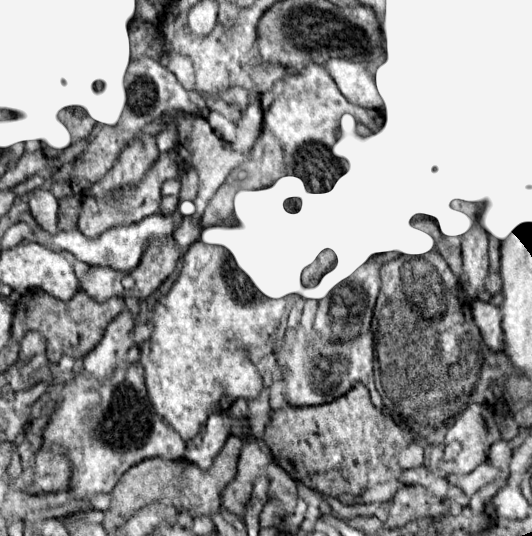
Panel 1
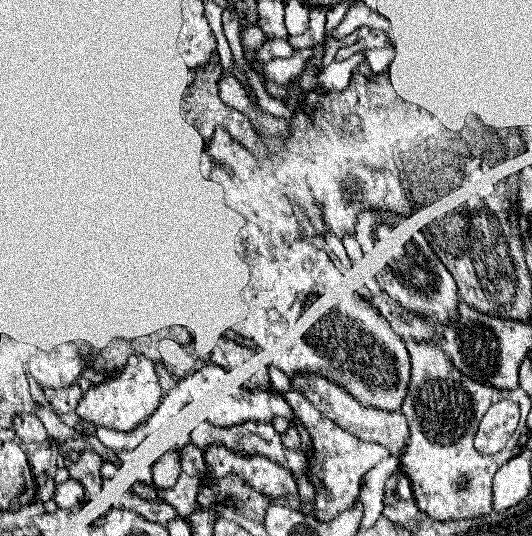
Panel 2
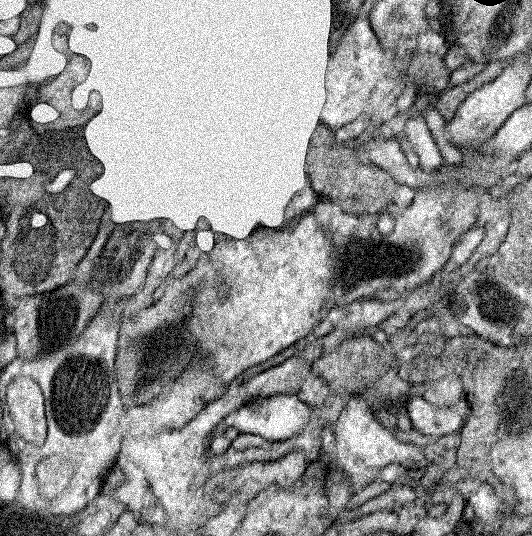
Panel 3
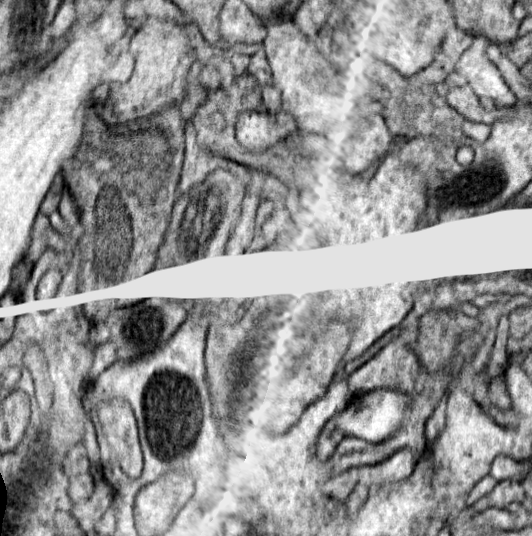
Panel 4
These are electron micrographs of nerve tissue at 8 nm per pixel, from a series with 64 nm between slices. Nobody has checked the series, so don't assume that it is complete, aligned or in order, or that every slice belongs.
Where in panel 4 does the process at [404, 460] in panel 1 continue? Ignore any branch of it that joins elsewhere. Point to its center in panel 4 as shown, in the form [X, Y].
[209, 78]

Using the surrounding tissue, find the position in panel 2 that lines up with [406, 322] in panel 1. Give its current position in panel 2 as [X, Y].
[455, 222]

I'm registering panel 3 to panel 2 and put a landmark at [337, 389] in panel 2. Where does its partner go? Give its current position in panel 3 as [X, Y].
[175, 395]

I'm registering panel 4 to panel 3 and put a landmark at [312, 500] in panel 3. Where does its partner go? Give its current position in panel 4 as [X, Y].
[422, 503]

